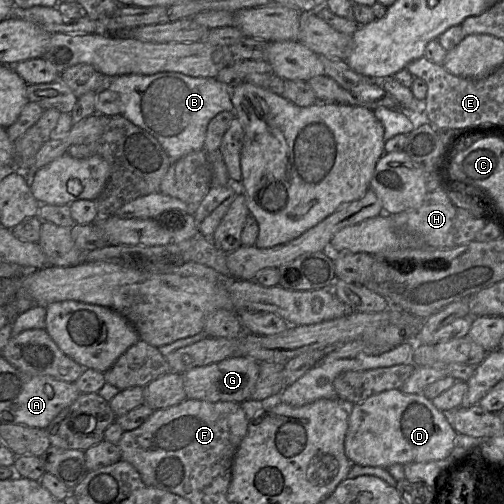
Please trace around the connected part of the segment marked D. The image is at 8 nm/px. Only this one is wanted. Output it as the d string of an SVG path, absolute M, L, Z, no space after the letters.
M393 389L349 408L344 451L354 464L387 469L393 464L444 460L455 446L456 435L449 414L437 409L422 393L407 394Z

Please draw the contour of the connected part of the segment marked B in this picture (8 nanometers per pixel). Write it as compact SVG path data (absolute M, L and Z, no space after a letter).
M159 72L151 75L124 74L115 76L113 78L107 78L106 86L119 94L121 99L121 115L154 136L169 156L172 163L176 162L191 152L203 150L207 126L211 119L220 112L234 111L233 103L231 100L231 89L216 78L191 77L179 72Z

